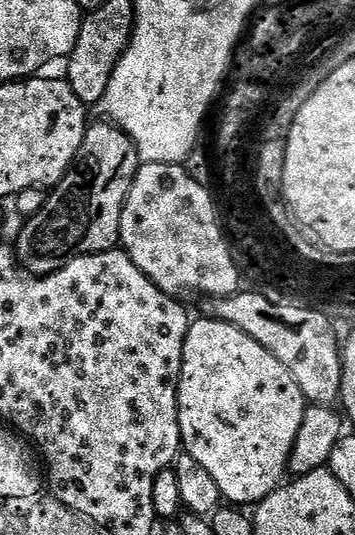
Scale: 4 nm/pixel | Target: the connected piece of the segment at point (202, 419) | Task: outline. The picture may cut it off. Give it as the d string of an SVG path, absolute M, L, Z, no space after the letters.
M196 319L187 329L185 338L179 375L182 447L209 472L224 501L235 506L255 506L284 483L291 463L291 451L297 442L297 430L301 430L303 415L309 405L297 382L293 382L293 374L289 374L289 370L285 370L285 366L281 366L265 346L261 346L261 342L253 342L249 334L224 320L206 319Z

